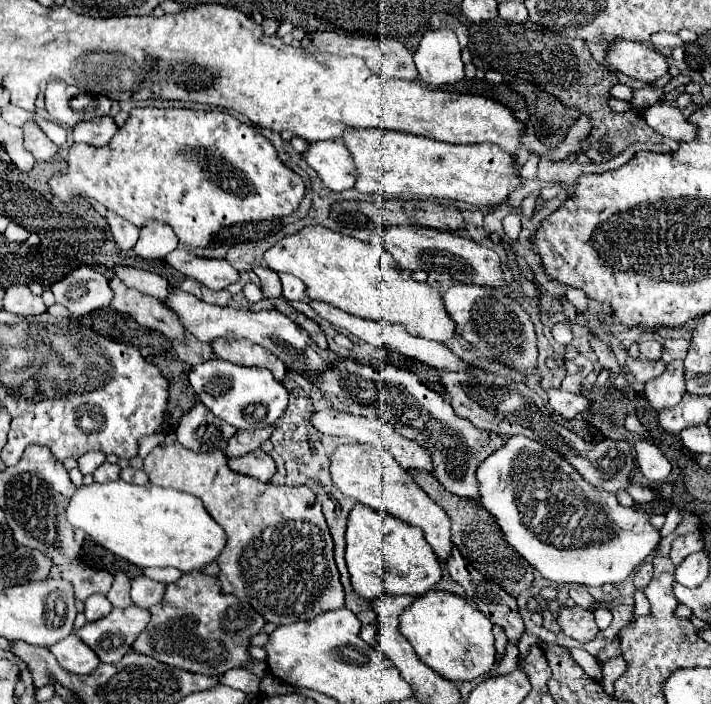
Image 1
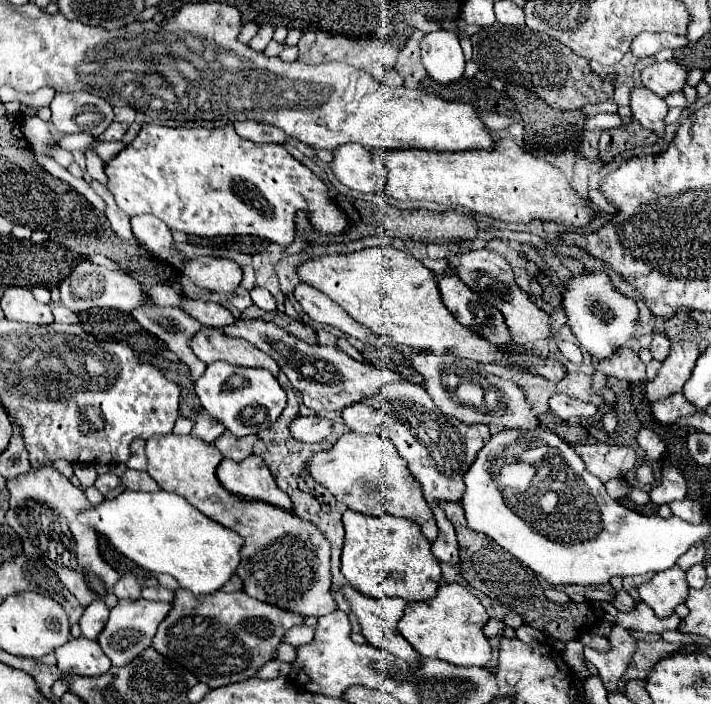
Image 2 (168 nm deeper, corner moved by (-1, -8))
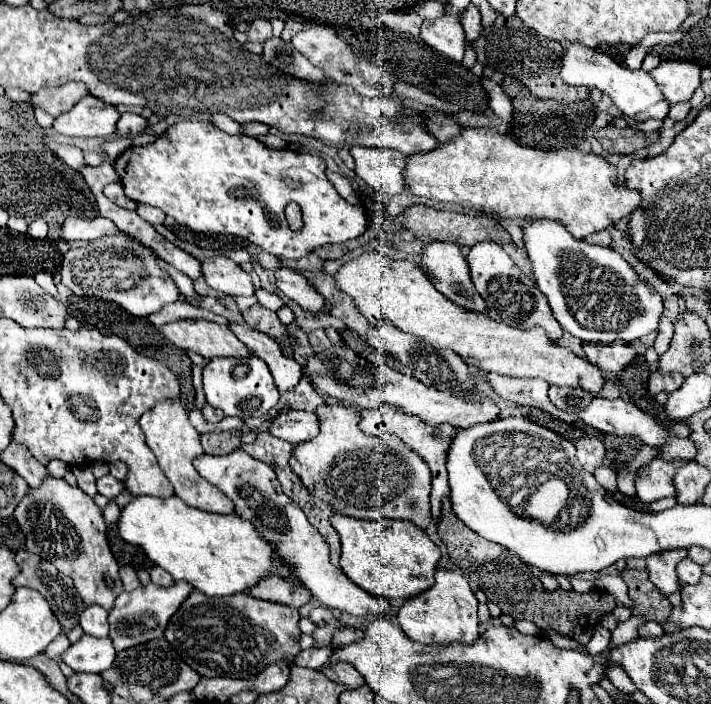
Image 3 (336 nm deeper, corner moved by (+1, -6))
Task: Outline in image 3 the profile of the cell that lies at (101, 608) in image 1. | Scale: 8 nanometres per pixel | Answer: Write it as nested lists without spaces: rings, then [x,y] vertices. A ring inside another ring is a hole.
[[[86,606],[84,612],[80,614],[80,626],[84,630],[84,634],[102,638],[108,636],[108,620],[106,620],[108,612],[102,606]]]

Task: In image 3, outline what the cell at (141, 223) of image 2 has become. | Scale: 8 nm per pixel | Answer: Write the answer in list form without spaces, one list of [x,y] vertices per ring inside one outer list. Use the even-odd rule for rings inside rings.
[[[138,204],[136,212],[138,212],[138,216],[140,216],[144,222],[148,222],[148,224],[152,224],[152,226],[156,226],[156,224],[162,224],[162,222],[164,222],[164,212],[162,212],[162,210],[158,210],[158,208],[154,208],[154,206]]]

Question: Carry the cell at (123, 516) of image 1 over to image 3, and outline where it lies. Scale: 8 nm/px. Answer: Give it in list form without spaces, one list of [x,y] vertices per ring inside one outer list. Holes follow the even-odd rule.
[[[132,496],[132,500],[120,512],[118,532],[124,542],[138,546],[156,566],[170,572],[176,582],[184,580],[206,596],[230,596],[236,592],[246,592],[272,568],[274,546],[262,540],[254,532],[254,526],[248,520],[242,520],[236,514],[222,516],[222,514],[212,514],[192,508],[184,504],[178,496],[170,496],[170,498]]]

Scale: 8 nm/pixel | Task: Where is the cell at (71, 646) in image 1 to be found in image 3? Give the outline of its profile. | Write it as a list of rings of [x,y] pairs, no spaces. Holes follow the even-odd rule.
[[[86,634],[60,656],[76,672],[104,672],[112,666],[114,658],[116,650],[110,638],[92,638]]]

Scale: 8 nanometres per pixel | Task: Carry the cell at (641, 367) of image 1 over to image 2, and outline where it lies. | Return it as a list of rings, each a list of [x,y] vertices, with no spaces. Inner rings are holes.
[[[620,348],[612,358],[592,358],[592,364],[598,372],[606,376],[614,376],[618,380],[628,380],[628,382],[642,382],[646,380],[646,370],[642,360],[638,358],[636,352],[628,348]]]

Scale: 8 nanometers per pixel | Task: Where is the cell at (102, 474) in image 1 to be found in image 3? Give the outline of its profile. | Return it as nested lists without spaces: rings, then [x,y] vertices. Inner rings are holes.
[[[102,476],[98,482],[96,482],[96,486],[98,486],[98,492],[102,494],[102,496],[106,496],[106,498],[116,498],[120,492],[122,492],[122,482],[120,480],[116,480],[114,476]]]

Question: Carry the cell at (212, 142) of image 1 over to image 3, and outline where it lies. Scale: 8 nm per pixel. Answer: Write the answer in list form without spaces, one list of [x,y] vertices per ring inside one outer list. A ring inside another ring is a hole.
[[[188,120],[188,122],[178,122],[174,126],[166,128],[166,136],[158,136],[156,142],[148,144],[148,146],[132,146],[128,148],[116,162],[114,162],[114,170],[120,176],[120,180],[124,180],[124,194],[134,200],[136,204],[150,204],[160,208],[166,216],[172,216],[178,224],[192,228],[194,232],[204,232],[204,234],[234,234],[240,238],[250,240],[252,244],[260,246],[262,250],[266,250],[268,254],[276,256],[276,258],[302,258],[306,256],[312,248],[322,246],[322,244],[340,244],[352,238],[358,238],[360,234],[364,234],[366,230],[366,218],[364,218],[364,210],[360,206],[352,206],[348,204],[330,184],[330,180],[326,178],[326,164],[320,156],[312,156],[312,154],[300,154],[300,152],[292,152],[292,150],[270,150],[264,144],[260,144],[258,140],[250,138],[250,136],[230,136],[224,130],[216,128],[212,122],[198,122],[198,120]],[[288,202],[298,202],[298,206],[302,208],[302,220],[304,226],[300,232],[292,232],[286,224],[284,218],[284,208]]]

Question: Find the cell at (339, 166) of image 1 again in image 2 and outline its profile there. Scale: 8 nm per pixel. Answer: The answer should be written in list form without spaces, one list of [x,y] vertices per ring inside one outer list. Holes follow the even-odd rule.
[[[344,144],[336,148],[330,166],[336,178],[352,190],[372,194],[386,186],[384,162],[372,158],[372,154],[360,144]]]

